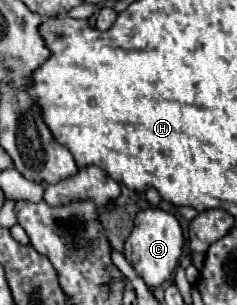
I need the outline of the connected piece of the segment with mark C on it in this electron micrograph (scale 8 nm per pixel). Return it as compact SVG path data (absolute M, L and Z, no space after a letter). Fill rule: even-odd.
M151 206L137 212L135 228L131 236L125 240L125 258L145 280L145 284L149 288L155 288L155 286L161 286L175 270L179 256L183 252L183 244L185 244L185 238L183 238L179 220L171 212Z

